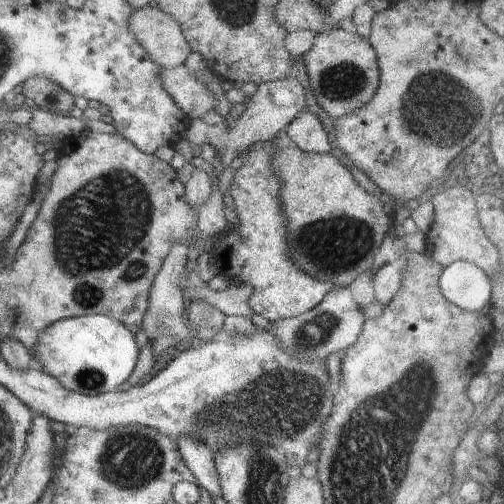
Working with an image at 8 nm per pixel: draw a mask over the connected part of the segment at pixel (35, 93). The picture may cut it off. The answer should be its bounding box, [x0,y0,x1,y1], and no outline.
[22,77,74,114]

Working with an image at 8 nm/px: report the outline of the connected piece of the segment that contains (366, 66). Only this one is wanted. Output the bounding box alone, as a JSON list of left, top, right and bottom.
[303,27,380,120]

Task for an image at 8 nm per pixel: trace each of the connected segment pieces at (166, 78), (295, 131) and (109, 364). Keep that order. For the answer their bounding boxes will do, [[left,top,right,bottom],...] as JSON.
[[159,64,214,119],[282,111,333,154],[35,315,140,395]]

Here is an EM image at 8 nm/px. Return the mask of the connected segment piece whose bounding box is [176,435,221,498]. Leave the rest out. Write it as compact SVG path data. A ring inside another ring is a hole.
M190 435L178 437L176 442L178 450L186 466L195 476L198 486L205 488L214 498L221 496L219 474L213 461L211 448L205 442Z

